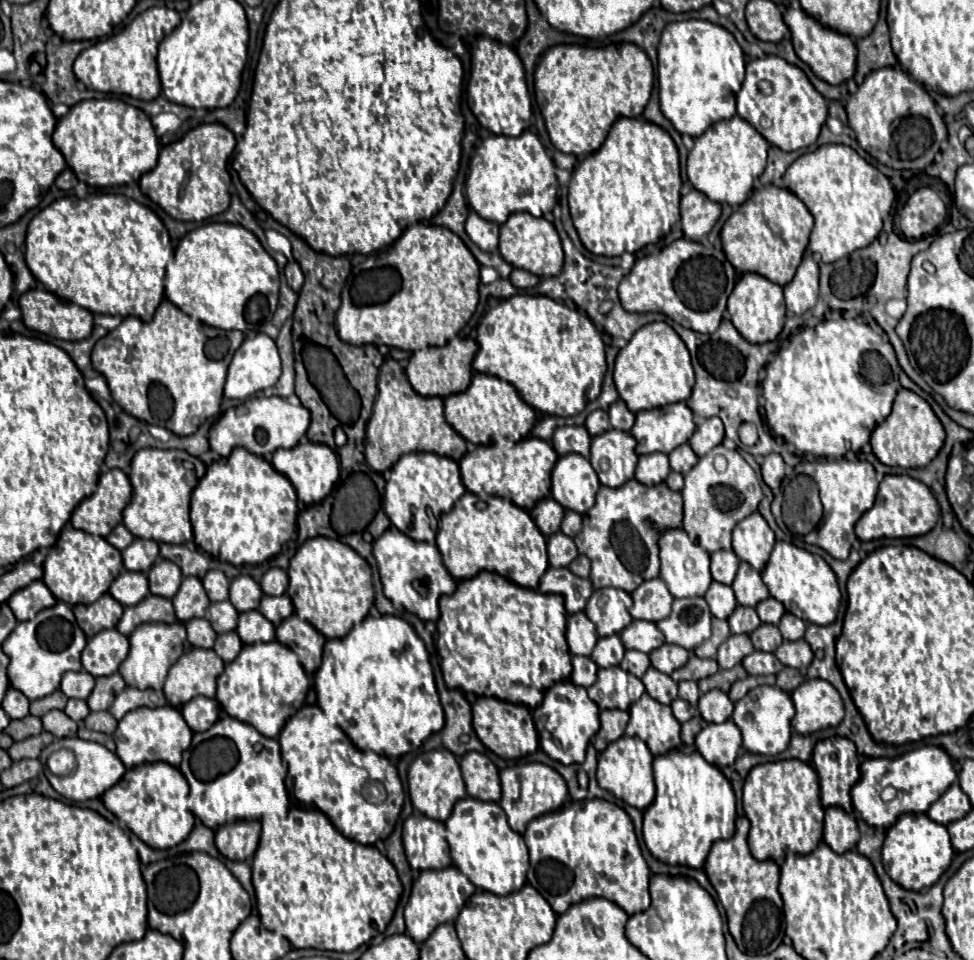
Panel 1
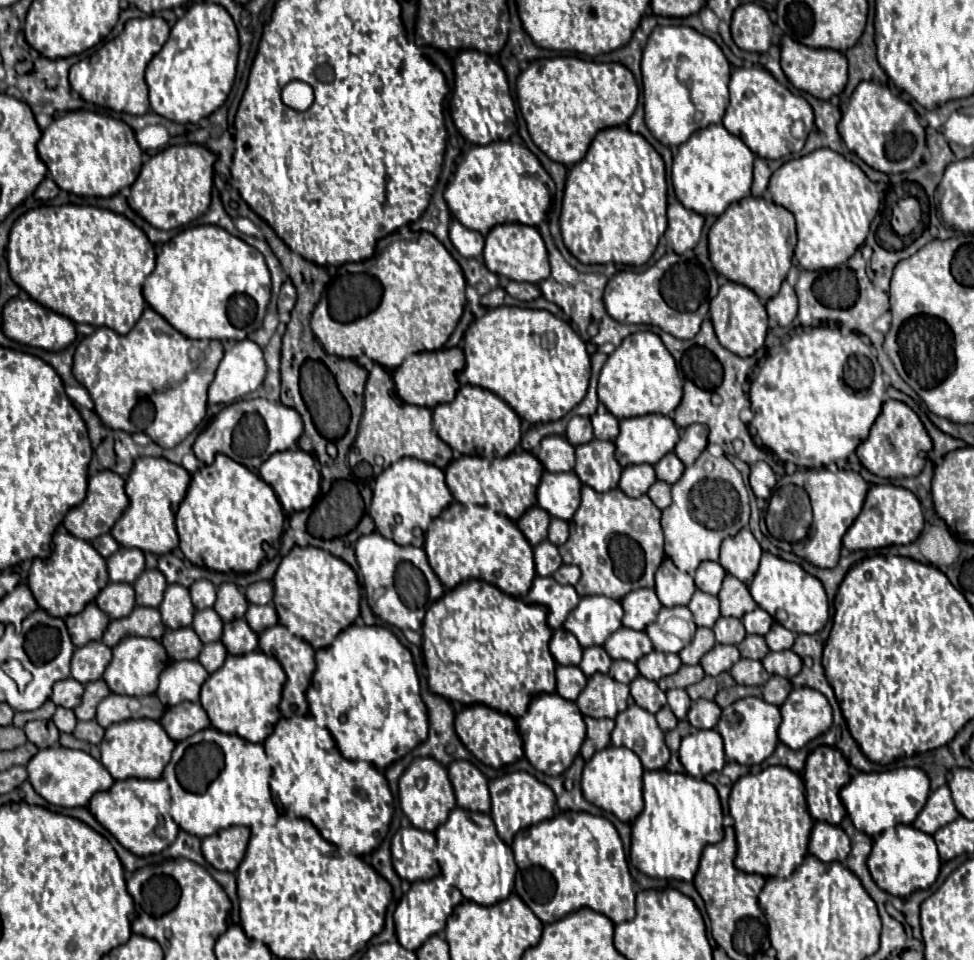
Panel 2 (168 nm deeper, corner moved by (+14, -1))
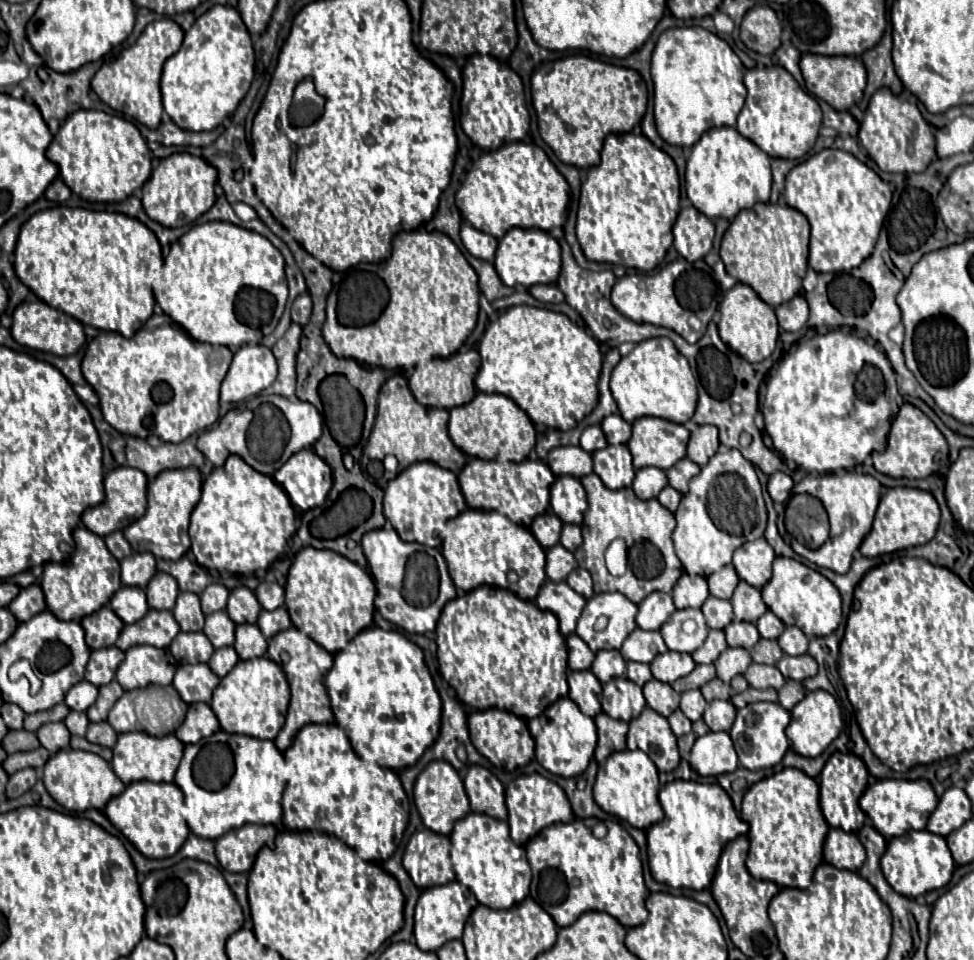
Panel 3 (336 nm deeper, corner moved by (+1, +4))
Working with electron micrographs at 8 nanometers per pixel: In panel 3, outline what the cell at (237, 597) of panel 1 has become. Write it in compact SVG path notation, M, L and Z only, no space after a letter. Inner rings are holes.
M237 587L229 593L229 603L227 603L227 615L231 617L233 623L257 623L261 605L255 597L255 593L247 587Z

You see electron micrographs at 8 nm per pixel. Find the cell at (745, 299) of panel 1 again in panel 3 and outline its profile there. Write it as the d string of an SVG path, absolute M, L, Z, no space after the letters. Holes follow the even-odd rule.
M737 283L733 289L729 289L719 305L719 313L721 313L721 319L717 325L719 337L723 339L725 345L729 345L745 361L759 363L773 353L775 343L777 343L777 335L779 335L775 311L749 285Z

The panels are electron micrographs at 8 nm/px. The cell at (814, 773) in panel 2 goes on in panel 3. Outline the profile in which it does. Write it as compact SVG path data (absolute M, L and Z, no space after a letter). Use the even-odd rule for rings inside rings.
M833 753L831 759L825 763L823 773L819 777L821 787L821 811L831 827L839 827L847 833L857 833L865 823L865 813L859 807L859 797L863 795L869 781L869 773L865 763L855 755Z

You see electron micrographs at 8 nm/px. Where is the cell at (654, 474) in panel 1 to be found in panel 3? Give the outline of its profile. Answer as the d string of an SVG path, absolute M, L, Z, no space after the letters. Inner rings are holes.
M643 467L633 479L633 491L641 501L655 499L663 487L667 487L667 475L657 467Z

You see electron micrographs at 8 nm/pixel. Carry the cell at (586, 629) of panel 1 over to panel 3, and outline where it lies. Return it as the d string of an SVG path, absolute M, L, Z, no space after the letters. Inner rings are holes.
M575 633L567 637L567 649L569 649L569 669L573 671L587 671L591 669L591 663L595 659L593 651L579 639Z

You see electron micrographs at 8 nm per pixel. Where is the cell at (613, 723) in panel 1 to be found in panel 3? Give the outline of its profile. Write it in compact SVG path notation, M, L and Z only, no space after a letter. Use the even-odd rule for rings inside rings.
M601 713L595 717L595 725L597 725L597 735L599 735L595 759L599 763L603 763L611 753L627 749L627 745L625 745L625 737L627 737L627 729L629 729L627 723L611 719L609 715Z

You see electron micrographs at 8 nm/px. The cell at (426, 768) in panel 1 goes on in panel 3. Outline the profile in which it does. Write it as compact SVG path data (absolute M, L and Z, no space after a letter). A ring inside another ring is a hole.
M431 761L421 771L421 775L415 781L415 807L417 807L425 827L439 835L449 835L455 821L463 819L463 815L467 815L471 811L463 781L461 781L459 773L447 761Z

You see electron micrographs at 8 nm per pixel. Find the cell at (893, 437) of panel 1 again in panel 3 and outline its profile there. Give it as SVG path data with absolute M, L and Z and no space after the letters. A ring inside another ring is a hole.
M901 405L897 419L893 421L893 427L889 431L889 441L887 441L887 451L883 453L873 453L873 467L889 475L893 479L923 479L933 473L937 473L949 459L949 447L941 431L935 427L935 423L915 405Z

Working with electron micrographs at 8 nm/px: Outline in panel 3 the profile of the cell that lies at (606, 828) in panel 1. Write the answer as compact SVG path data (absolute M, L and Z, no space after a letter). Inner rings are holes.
M597 819L555 823L525 845L533 871L531 897L553 917L557 927L575 923L585 911L605 911L623 927L637 927L647 919L645 899L649 895L643 883L639 847L617 821L605 821L607 835L603 839L593 835L595 825Z

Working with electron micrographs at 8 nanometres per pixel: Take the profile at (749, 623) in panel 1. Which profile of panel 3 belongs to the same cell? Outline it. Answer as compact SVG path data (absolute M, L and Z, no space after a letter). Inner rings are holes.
M733 621L725 629L725 635L727 635L729 647L743 647L743 649L751 649L761 639L761 635L753 623L735 623Z

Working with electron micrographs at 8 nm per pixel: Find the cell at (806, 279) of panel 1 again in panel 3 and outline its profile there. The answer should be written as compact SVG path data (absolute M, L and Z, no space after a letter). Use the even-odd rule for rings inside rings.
M797 295L789 303L779 305L775 309L775 313L777 313L777 319L779 319L779 327L783 331L799 331L807 323L809 307L807 307L807 301Z

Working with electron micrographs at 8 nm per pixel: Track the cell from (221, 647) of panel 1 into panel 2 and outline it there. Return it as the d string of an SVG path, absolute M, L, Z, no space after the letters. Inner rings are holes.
M210 642L210 644L204 644L198 660L208 672L214 672L224 664L226 656L228 656L228 652L226 652L226 646L222 642Z

